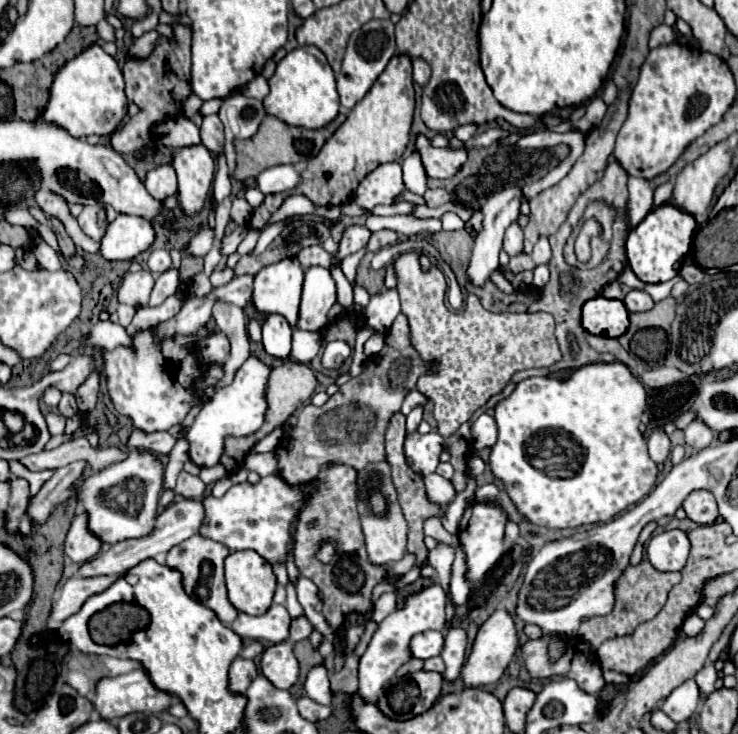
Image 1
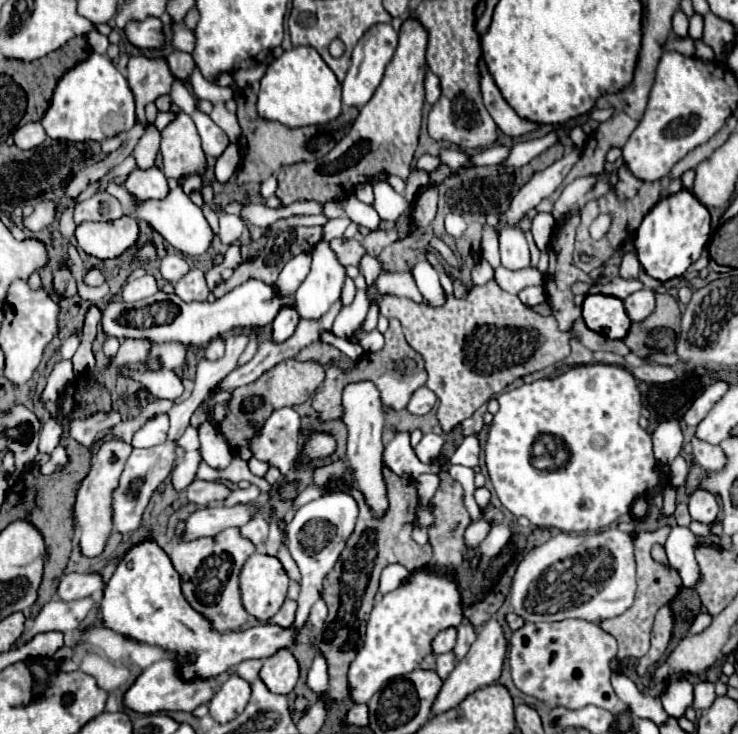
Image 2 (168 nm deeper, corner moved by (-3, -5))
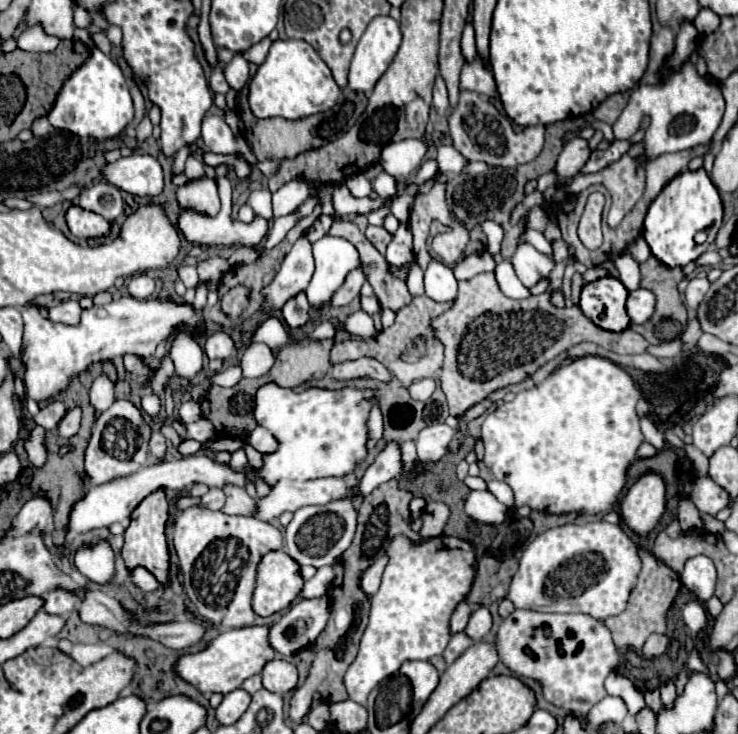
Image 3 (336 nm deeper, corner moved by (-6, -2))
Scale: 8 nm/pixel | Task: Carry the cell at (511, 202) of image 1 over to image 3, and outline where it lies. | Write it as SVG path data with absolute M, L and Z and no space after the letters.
M574 137L572 141L566 143L564 151L560 153L560 157L556 161L556 167L554 167L556 177L558 179L562 179L562 177L574 177L584 167L584 163L588 161L588 157L590 157L588 141L580 139L580 137Z

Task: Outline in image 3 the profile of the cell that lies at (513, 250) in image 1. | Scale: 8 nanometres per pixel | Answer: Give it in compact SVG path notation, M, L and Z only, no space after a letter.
M520 243L518 249L514 251L514 255L510 257L510 263L516 271L516 277L526 287L532 287L538 279L548 277L554 267L552 261L544 253L536 251L530 243Z

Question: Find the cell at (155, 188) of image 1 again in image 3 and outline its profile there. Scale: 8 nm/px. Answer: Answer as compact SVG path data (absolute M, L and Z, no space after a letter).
M130 155L122 157L104 167L106 181L118 189L138 195L156 197L164 189L164 175L160 163L152 155Z

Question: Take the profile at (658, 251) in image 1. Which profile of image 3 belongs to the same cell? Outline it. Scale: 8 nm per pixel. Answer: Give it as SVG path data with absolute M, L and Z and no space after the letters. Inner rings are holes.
M704 169L698 171L686 171L676 175L662 193L652 201L646 221L644 221L644 239L650 245L652 255L668 265L668 267L684 267L690 261L696 261L708 245L716 239L716 233L722 223L722 201L720 195L710 181L708 173ZM698 231L706 231L708 239L704 245L694 243L694 235Z

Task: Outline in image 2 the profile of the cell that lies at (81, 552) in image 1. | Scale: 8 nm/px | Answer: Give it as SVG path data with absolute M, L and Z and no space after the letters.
M107 436L105 440L101 440L99 448L95 450L93 458L91 458L91 468L89 474L83 478L81 488L77 492L77 502L75 502L75 522L81 526L81 536L79 536L79 546L83 550L85 556L99 556L103 552L103 546L113 530L113 492L119 486L119 476L123 472L123 466L131 454L133 446L115 438L115 436Z

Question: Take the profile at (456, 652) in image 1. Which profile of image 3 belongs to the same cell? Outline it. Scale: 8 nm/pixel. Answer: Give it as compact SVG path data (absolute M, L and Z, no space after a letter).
M478 607L478 609L470 615L470 621L468 621L464 633L466 633L472 641L480 641L480 639L484 639L484 637L488 635L490 627L492 627L492 617L490 617L488 609L486 609L486 607Z

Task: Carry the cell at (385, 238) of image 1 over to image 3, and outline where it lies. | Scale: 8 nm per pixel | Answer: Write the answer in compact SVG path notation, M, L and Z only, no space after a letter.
M368 225L368 229L366 229L366 237L380 253L384 253L386 245L392 241L392 235L384 227L372 227L372 225Z

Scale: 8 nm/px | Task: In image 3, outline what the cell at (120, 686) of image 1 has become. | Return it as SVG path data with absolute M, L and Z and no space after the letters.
M244 627L220 633L198 653L184 653L174 665L174 673L196 687L200 693L230 693L238 689L244 679L260 673L268 661L276 657L276 651L268 645L268 627Z

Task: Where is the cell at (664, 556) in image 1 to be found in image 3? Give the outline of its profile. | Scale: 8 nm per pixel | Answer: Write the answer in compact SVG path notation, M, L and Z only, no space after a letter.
M704 555L690 557L684 565L684 571L680 573L680 579L682 585L688 587L692 593L696 593L702 601L708 601L714 595L716 569L714 563Z

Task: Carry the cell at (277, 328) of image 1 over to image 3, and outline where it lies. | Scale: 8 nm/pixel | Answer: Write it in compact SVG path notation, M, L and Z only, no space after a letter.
M298 293L298 295L292 297L290 301L286 301L286 305L282 307L284 323L286 323L290 329L298 329L298 327L306 325L306 321L308 321L308 311L310 311L310 305L308 305L308 301L306 301L306 295L304 295L304 293Z

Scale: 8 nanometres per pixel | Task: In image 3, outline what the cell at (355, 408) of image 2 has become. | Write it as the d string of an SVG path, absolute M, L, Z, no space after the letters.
M362 357L358 361L346 361L346 363L340 363L340 365L334 365L330 369L330 375L338 381L352 381L352 379L378 379L378 381L384 381L388 383L390 381L390 371L378 363L376 359L368 359L368 357Z

